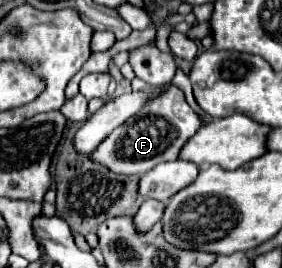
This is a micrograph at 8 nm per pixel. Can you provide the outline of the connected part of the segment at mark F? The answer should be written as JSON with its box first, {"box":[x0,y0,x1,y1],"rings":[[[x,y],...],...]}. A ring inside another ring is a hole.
{"box":[92,87,202,175],"rings":[[[168,87],[160,97],[148,101],[134,117],[112,131],[92,153],[92,161],[102,163],[114,173],[144,175],[152,167],[164,161],[176,161],[184,143],[202,127],[198,113],[188,105],[184,93],[178,87]]]}

